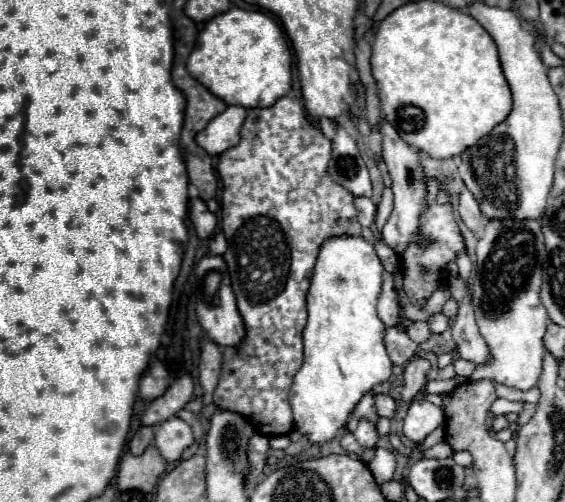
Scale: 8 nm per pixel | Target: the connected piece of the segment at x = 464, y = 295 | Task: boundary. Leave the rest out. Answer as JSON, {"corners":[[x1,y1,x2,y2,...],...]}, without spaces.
{"corners":[[456,277,454,281,450,281,450,291,460,307,456,321,452,323,452,337,458,345,458,355,462,359,468,359,468,361,474,361,476,365,480,365,488,359,490,353,488,353,486,341,480,337,480,331,476,327,468,285,462,277]]}

